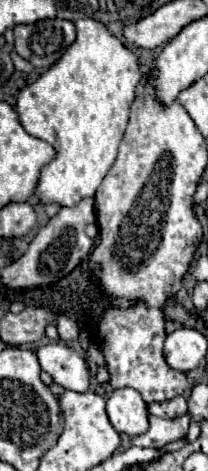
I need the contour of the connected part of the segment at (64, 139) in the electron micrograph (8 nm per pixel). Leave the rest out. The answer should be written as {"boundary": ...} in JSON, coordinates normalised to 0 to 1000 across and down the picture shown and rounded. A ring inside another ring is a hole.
{"boundary":[[[442,38],[365,42],[365,85],[317,102],[308,119],[250,136],[173,174],[106,187],[77,234],[115,276],[173,293],[240,301],[269,314],[269,335],[202,357],[183,382],[183,416],[212,433],[279,429],[288,437],[356,437],[413,416],[452,416],[490,378],[558,340],[577,297],[596,289],[625,225],[654,208],[654,183],[683,170],[683,149],[654,110],[606,102],[490,47]]]}

